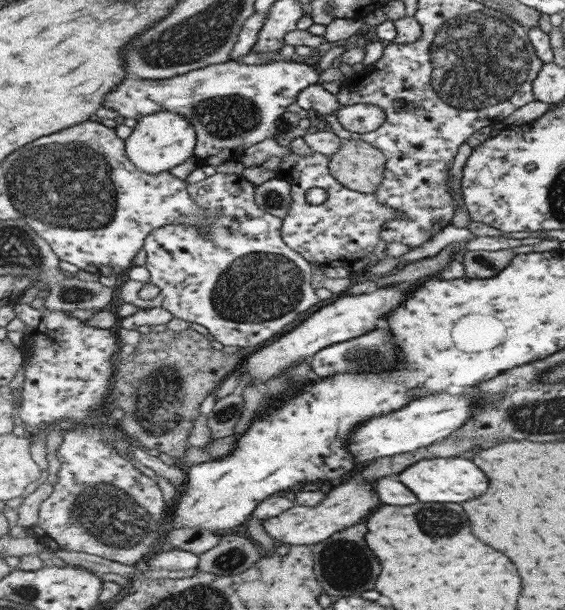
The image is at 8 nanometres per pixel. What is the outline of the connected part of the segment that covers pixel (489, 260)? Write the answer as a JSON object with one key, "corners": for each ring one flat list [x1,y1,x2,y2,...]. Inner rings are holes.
{"corners":[[512,250,500,251,468,251,463,256,465,275,472,279,490,279,496,273,504,271,516,254]]}

